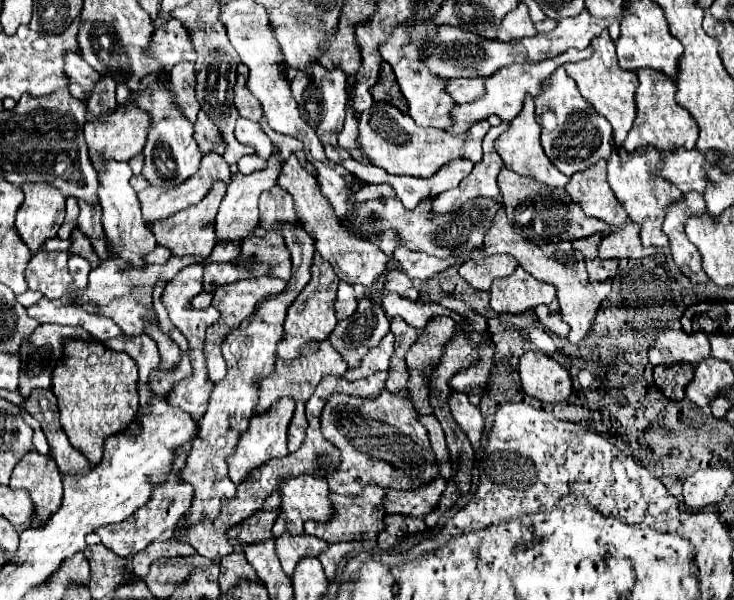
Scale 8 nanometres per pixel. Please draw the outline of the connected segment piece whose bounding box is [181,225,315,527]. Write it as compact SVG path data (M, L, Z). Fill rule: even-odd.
M297 225L293 231L283 229L281 235L285 237L285 243L289 251L295 255L293 259L293 275L289 279L287 291L281 291L279 295L263 299L253 317L247 319L247 327L241 323L239 329L229 333L225 341L221 343L221 353L227 363L227 375L213 385L213 391L209 395L209 407L203 415L203 421L199 423L197 439L193 439L193 451L187 457L187 465L183 469L183 479L195 487L195 497L189 513L185 515L185 521L181 527L191 527L191 523L199 523L203 515L207 519L215 519L219 515L221 497L235 495L235 485L231 483L227 475L227 457L235 449L235 443L239 441L239 435L247 429L251 415L255 413L257 403L257 381L261 377L267 377L267 373L273 371L275 363L275 347L279 339L283 337L283 315L287 313L287 307L295 301L295 297L301 293L301 289L311 279L311 259L315 255L315 239L311 233L307 233L301 225Z

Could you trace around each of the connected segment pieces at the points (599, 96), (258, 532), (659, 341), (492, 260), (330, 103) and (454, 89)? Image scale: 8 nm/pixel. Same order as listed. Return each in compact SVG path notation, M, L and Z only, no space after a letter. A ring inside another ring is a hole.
M601 33L597 39L593 39L591 47L593 47L593 55L589 59L577 63L565 63L563 67L567 75L575 79L581 95L595 107L595 111L599 111L599 115L603 115L611 123L615 143L621 145L635 119L635 89L639 81L635 73L623 71L619 67L615 55L615 43L611 41L609 33Z
M273 491L263 501L263 507L257 509L251 517L247 517L243 523L233 525L227 531L229 539L237 539L241 543L261 543L265 539L271 539L271 527L275 523L275 515L279 515L279 493Z
M665 329L657 333L655 343L649 347L651 365L697 363L711 355L709 339L705 333L685 333L683 329Z
M489 255L477 261L469 259L459 267L459 275L475 289L489 291L491 281L497 277L507 277L515 271L519 263L511 259L511 255Z
M315 61L307 71L297 71L295 79L291 81L291 93L297 101L299 113L307 119L323 145L337 145L337 135L343 129L345 121L345 101L347 101L347 75L341 67L327 69L319 61ZM311 71L311 75L307 75Z
M445 79L445 93L449 93L455 103L469 103L475 95L483 95L483 79Z

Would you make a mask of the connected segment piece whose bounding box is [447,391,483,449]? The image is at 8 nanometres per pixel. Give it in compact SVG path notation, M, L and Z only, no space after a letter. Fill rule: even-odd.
M451 391L447 403L449 403L455 423L465 431L473 449L479 449L479 441L483 437L483 417L481 417L479 409L469 403L467 395L457 393L457 391Z

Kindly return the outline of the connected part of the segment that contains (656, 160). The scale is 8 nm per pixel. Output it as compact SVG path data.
M615 143L611 145L613 149L611 149L611 155L607 157L607 173L609 173L609 185L613 193L617 195L619 203L625 207L629 219L641 225L639 235L643 245L647 247L655 245L655 247L667 249L669 239L667 235L663 235L663 229L661 229L663 211L667 211L667 203L673 203L675 199L683 197L683 193L671 181L659 175L659 167L665 159L665 153L659 151L657 147L639 147L629 153L623 147L615 147Z

